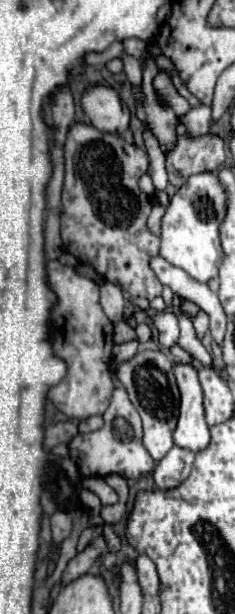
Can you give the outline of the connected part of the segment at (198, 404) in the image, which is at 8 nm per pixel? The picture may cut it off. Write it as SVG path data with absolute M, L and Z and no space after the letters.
M192 365L174 367L176 383L180 389L180 417L174 431L174 445L192 453L204 451L210 445L210 431L204 421L202 387Z

